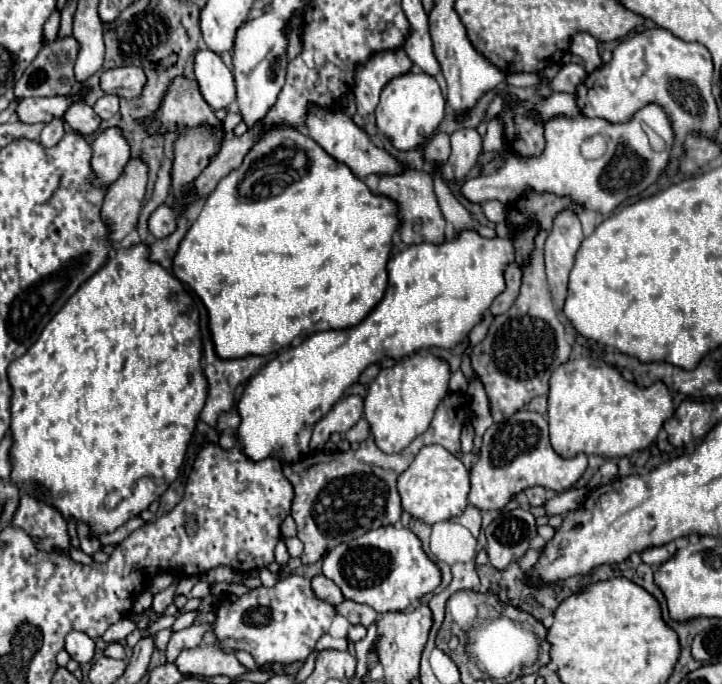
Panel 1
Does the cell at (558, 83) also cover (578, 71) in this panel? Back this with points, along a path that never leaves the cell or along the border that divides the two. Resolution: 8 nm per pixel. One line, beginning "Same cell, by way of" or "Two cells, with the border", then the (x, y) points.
Same cell, by way of (562, 76)

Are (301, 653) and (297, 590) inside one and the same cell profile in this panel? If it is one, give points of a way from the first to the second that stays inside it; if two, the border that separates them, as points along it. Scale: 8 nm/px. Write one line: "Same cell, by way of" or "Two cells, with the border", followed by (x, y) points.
Same cell, by way of (294, 646), (292, 600)

